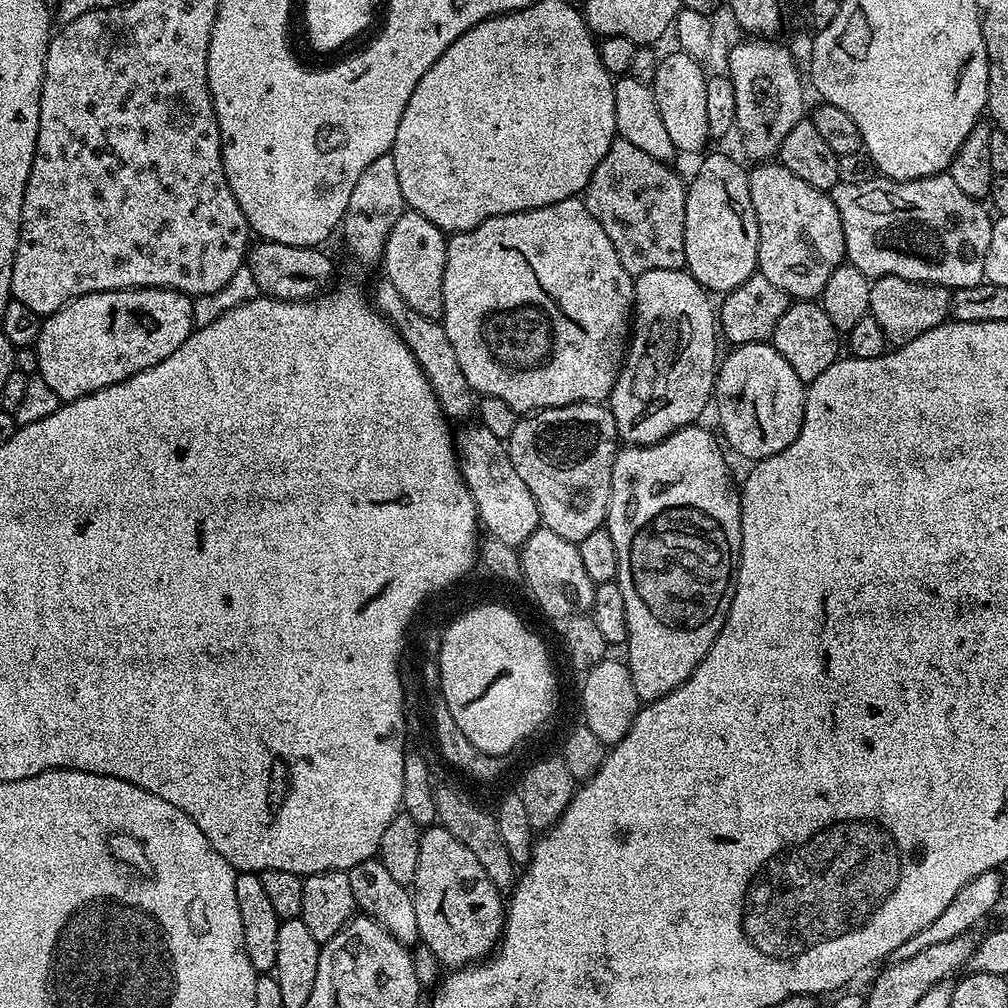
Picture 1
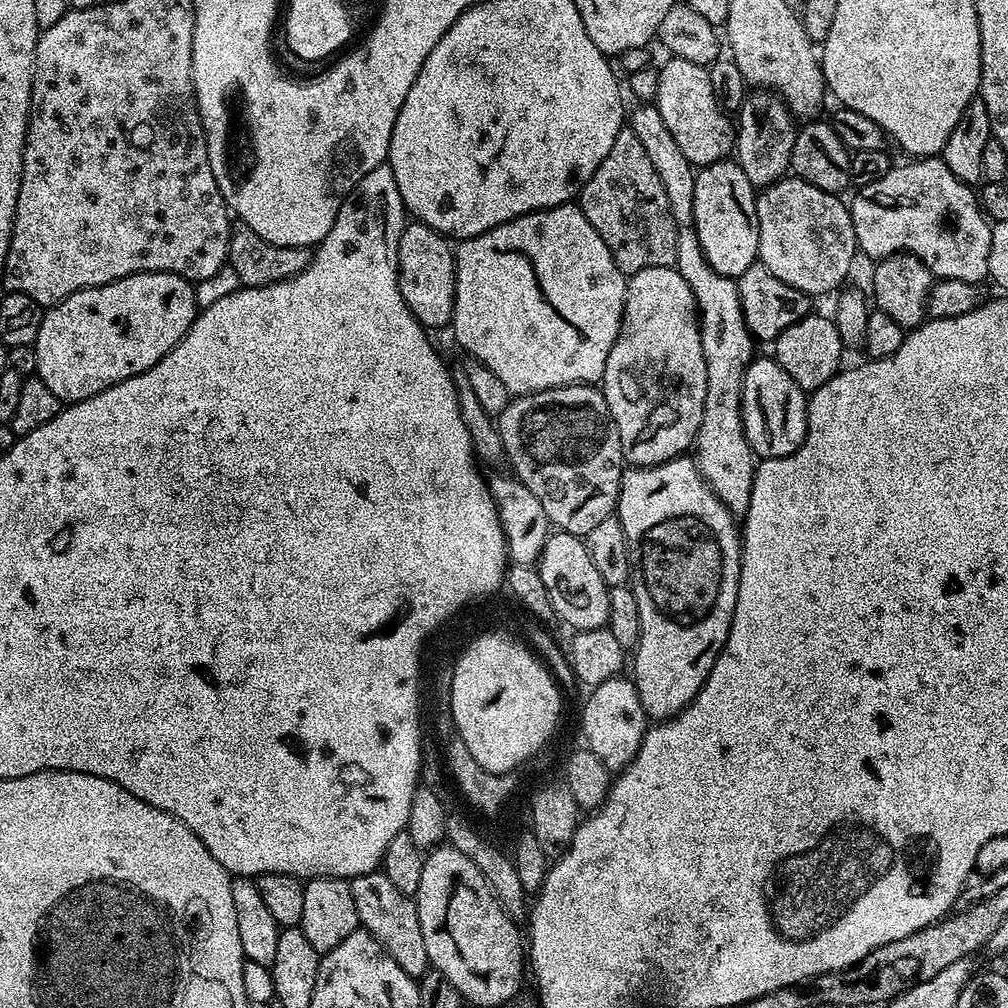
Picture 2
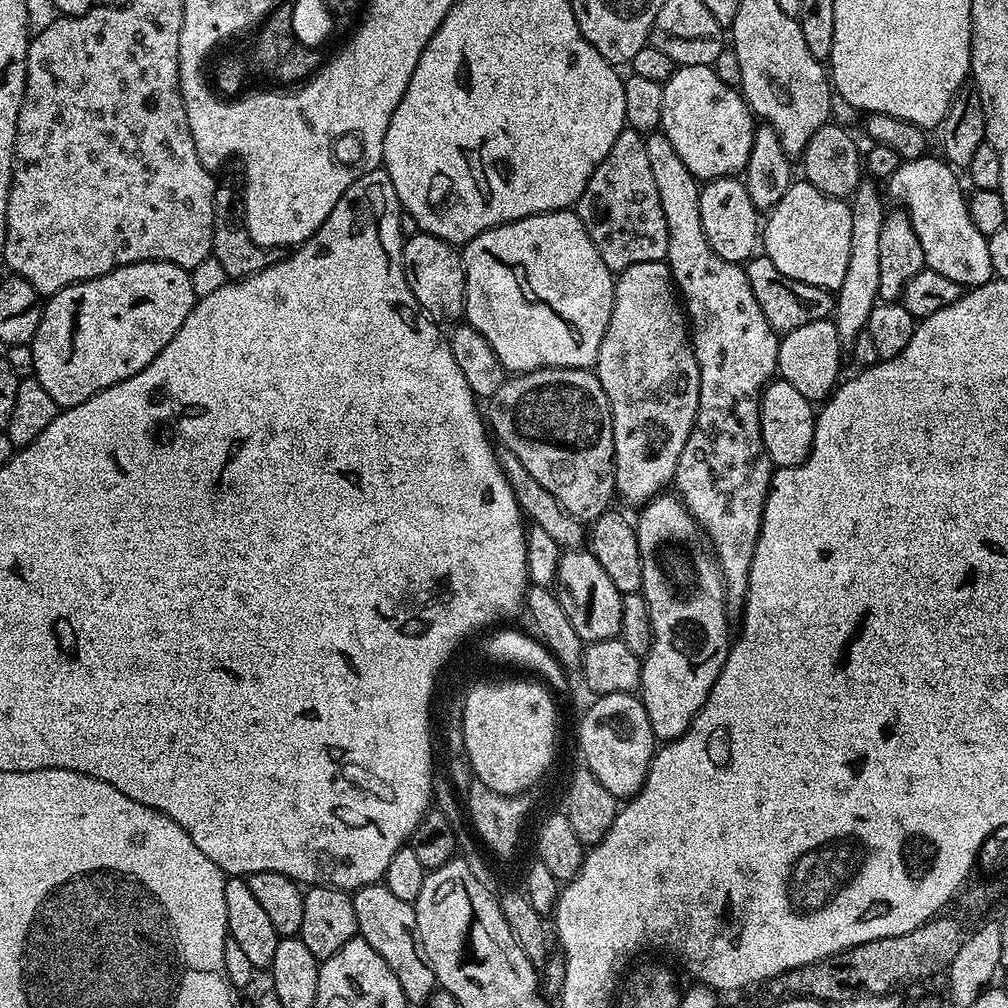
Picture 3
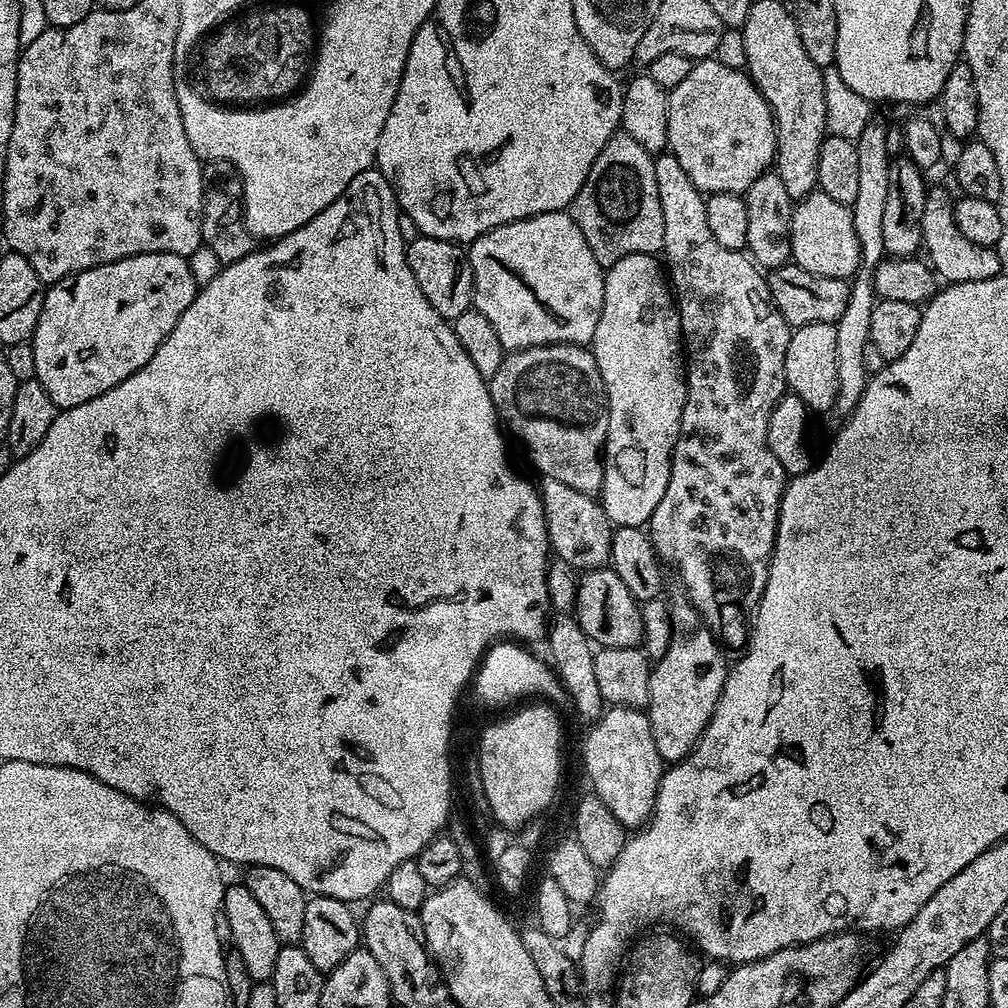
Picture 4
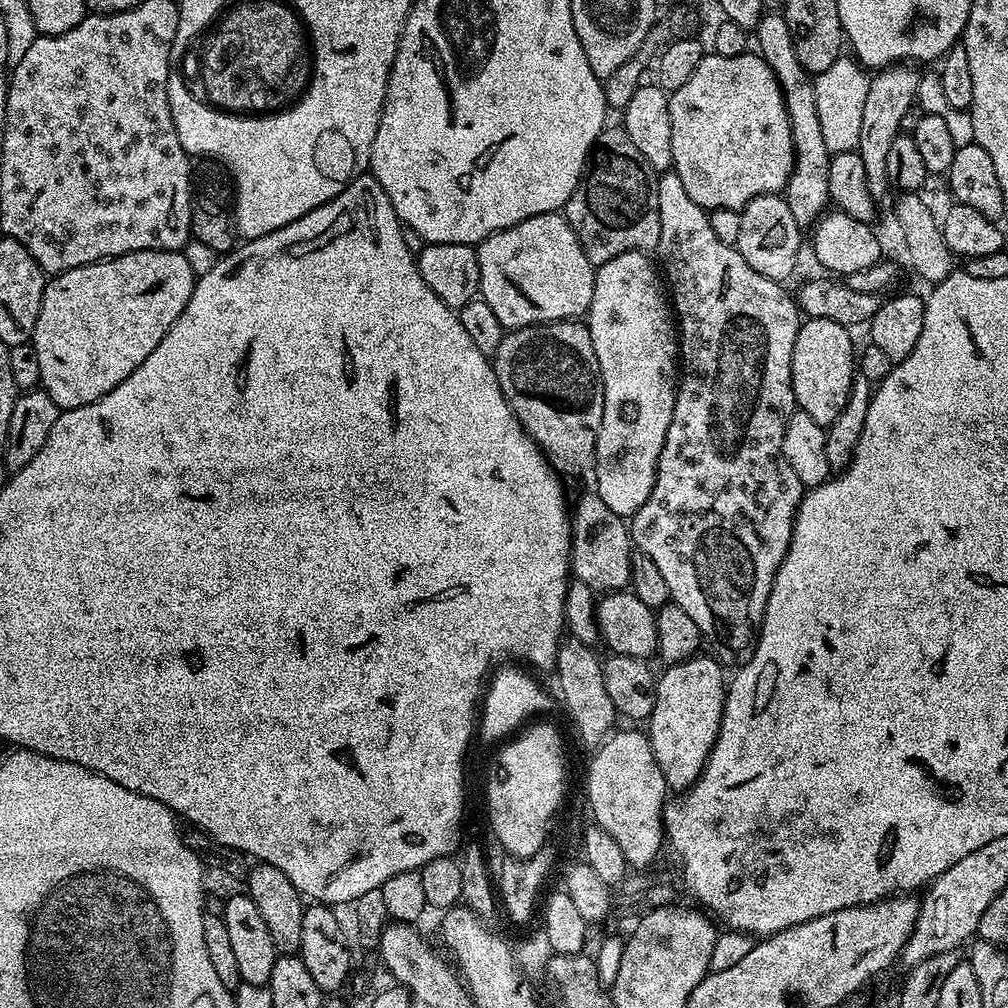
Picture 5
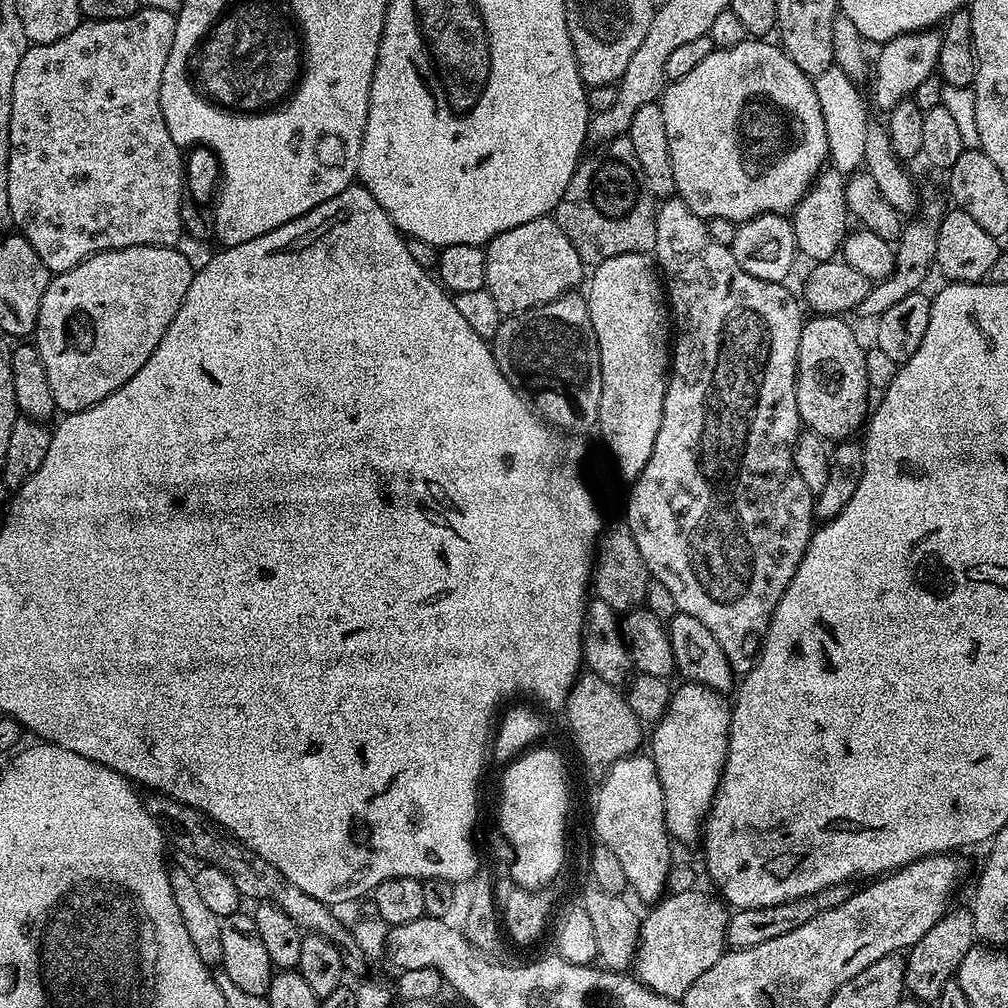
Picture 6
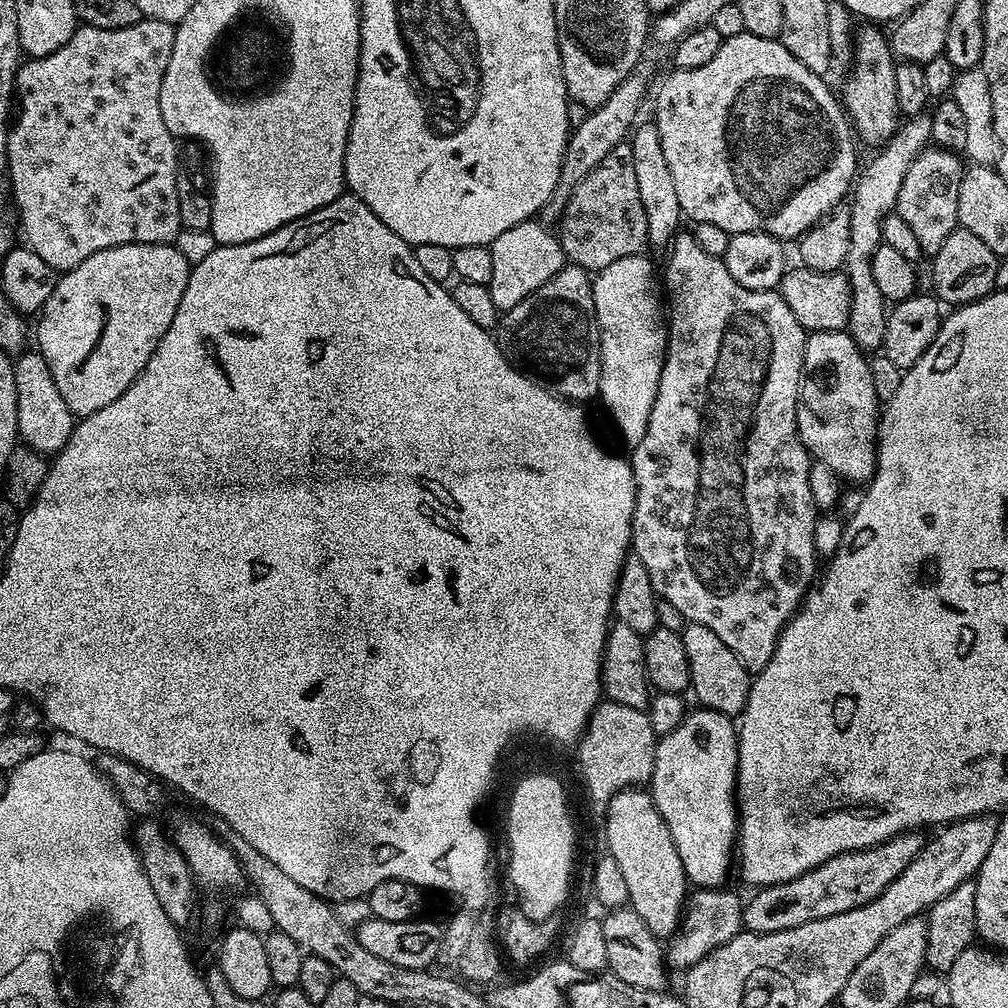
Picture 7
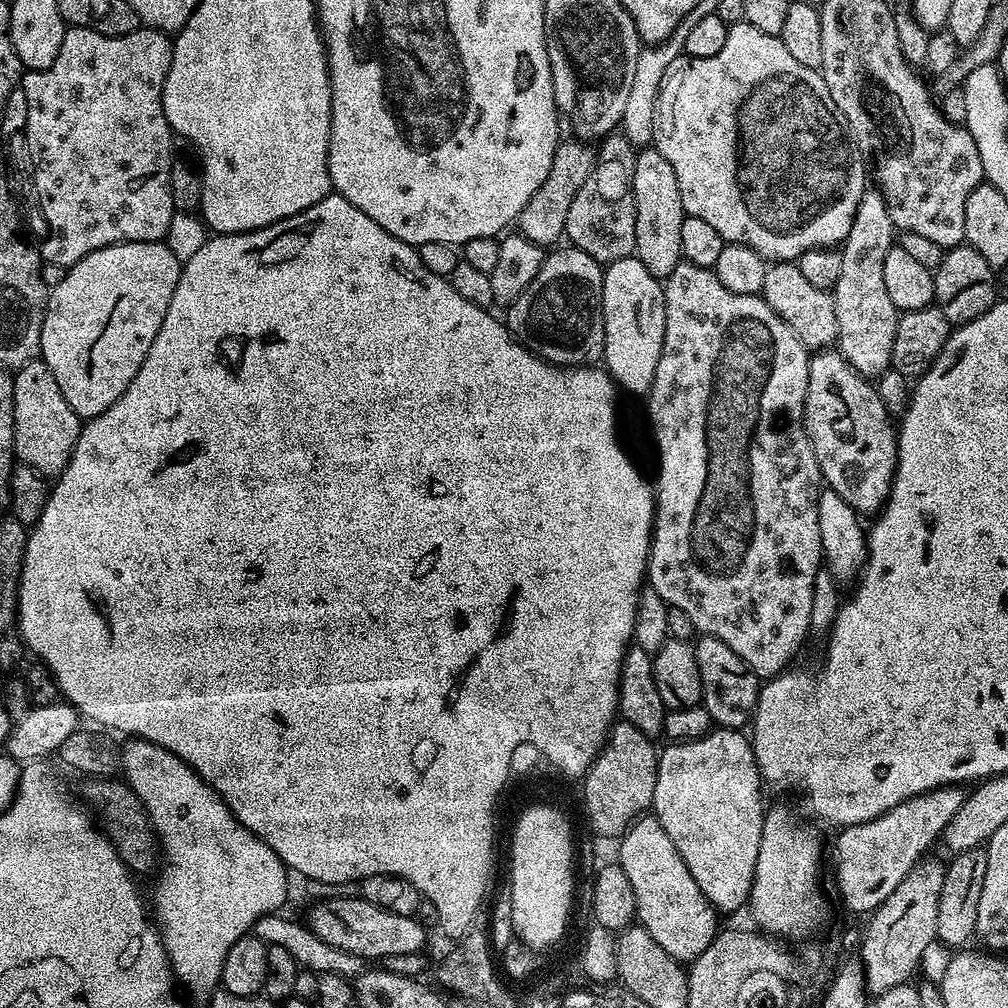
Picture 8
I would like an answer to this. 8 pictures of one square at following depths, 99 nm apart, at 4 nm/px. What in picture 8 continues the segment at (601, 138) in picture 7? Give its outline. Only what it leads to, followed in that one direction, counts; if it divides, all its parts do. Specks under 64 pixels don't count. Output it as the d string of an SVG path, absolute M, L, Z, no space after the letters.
M575 138L561 139L556 146L554 162L550 166L550 172L546 174L546 180L542 182L542 186L538 186L538 190L534 190L534 196L520 211L519 235L525 236L530 242L540 245L545 250L559 245L565 239L564 227L566 214L570 214L570 202L574 202L574 194L582 190L582 182L586 182L586 174L590 174L590 170L595 165L596 148L591 143Z

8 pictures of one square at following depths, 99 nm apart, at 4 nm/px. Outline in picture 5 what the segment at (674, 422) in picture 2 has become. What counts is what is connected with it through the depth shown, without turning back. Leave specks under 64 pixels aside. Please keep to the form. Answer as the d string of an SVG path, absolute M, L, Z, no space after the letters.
M618 254L618 258L610 258L610 262L596 268L594 298L586 323L604 383L602 426L594 457L594 491L614 514L631 518L650 498L650 490L654 490L658 458L674 414L678 383L678 324L665 281L651 255Z

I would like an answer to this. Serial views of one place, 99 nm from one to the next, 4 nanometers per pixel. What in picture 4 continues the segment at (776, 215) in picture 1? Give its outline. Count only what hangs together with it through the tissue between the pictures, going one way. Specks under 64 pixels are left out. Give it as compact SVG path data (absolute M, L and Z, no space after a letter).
M817 190L795 201L788 241L792 247L791 263L810 274L848 280L860 268L860 247L858 234L854 234L852 209L842 202L834 202L825 192Z

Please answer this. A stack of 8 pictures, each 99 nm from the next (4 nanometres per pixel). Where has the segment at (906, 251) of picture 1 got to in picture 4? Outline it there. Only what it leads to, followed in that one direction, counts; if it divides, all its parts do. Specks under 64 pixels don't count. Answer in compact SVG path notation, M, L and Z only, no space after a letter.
M933 187L929 191L926 210L922 214L922 230L924 231L922 248L925 253L928 251L927 263L941 281L948 284L982 282L1001 275L995 248L978 246L970 242L970 238L966 238L962 230L958 230L954 222L952 204L948 202L944 204L944 192L940 188Z

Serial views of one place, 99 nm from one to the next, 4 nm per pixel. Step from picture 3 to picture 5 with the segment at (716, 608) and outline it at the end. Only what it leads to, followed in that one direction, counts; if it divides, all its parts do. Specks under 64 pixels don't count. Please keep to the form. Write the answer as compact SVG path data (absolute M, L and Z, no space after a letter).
M704 655L667 665L664 673L659 673L654 710L646 721L646 735L652 743L654 758L669 789L676 794L690 788L693 781L704 772L708 755L720 736L726 695L725 669L719 660Z

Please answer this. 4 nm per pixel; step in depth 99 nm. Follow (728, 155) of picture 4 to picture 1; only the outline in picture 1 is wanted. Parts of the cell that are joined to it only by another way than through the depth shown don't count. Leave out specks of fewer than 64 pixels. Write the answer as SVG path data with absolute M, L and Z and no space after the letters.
M673 50L667 57L661 59L658 70L652 79L652 93L658 102L658 110L662 114L662 122L670 133L670 142L674 142L677 153L705 151L704 143L709 143L710 137L706 126L706 72L700 69L701 61L694 56L687 56L685 52Z

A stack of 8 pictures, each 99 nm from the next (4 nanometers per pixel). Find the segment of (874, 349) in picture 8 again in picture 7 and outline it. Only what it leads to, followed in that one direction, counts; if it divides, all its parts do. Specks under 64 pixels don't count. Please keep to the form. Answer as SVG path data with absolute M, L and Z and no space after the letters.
M930 114L907 117L899 130L885 141L882 151L866 168L861 169L852 188L849 208L850 212L850 254L846 265L846 275L850 282L852 301L850 302L850 318L847 332L861 350L879 349L884 343L884 327L886 326L886 301L882 290L874 282L872 259L874 250L882 243L880 234L882 222L891 213L897 202L898 191L902 180L916 161L918 154L931 143L933 118Z

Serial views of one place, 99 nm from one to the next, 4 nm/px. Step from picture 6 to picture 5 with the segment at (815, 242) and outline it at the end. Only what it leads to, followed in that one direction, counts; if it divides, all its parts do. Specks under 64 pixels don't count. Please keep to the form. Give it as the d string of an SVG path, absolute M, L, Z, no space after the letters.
M765 14L760 20L760 25L754 30L754 44L759 55L763 56L770 66L770 70L774 70L780 88L784 92L784 105L790 118L790 130L796 157L782 195L786 206L790 206L790 214L794 214L794 222L800 229L808 230L821 216L825 215L829 207L828 174L833 157L833 154L826 148L825 139L822 138L813 77L802 66L802 62L798 62L798 54L794 54L794 44L783 15Z

